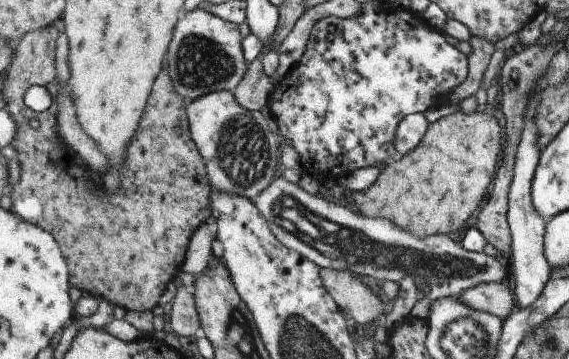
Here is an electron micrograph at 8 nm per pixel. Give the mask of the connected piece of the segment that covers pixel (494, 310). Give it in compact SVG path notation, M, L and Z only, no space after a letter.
M480 283L467 288L460 296L465 305L500 318L516 309L515 296L506 283Z

